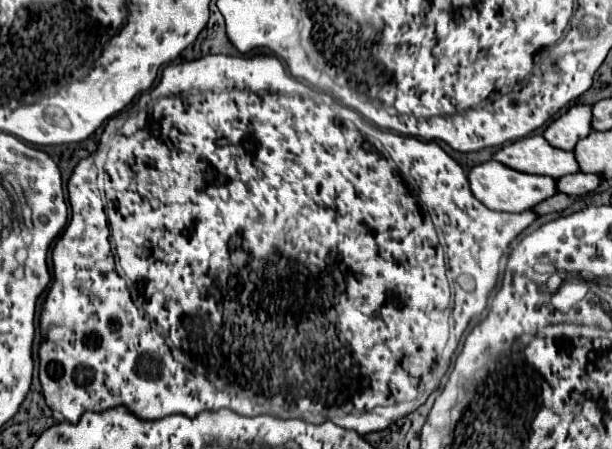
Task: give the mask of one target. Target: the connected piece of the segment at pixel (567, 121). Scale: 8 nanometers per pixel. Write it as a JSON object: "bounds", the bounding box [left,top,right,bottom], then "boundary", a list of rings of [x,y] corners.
{"bounds":[543,105,591,151],"boundary":[[[573,105],[567,113],[555,119],[545,131],[543,137],[551,147],[561,151],[573,151],[575,143],[591,133],[591,107]]]}

